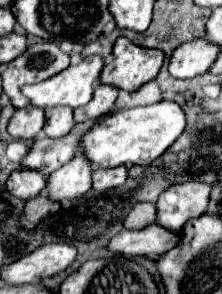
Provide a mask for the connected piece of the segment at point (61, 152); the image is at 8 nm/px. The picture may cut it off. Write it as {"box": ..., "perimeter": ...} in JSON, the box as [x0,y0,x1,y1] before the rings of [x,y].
{"box":[21,120,99,176],"perimeter":[[[87,120],[83,124],[75,124],[73,130],[59,140],[51,140],[51,138],[35,140],[31,152],[25,156],[21,166],[39,170],[45,176],[49,176],[79,152],[79,140],[83,140],[83,132],[87,132],[87,128],[93,128],[97,122],[99,120]]]}

